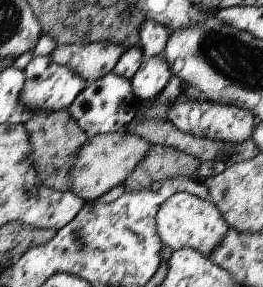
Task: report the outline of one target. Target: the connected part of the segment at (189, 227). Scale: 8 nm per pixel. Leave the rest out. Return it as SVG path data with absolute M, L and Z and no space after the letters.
M177 192L162 202L156 214L156 228L163 244L173 252L180 248L192 248L208 257L212 254L212 250L224 240L229 225L209 198L202 200L189 192Z

